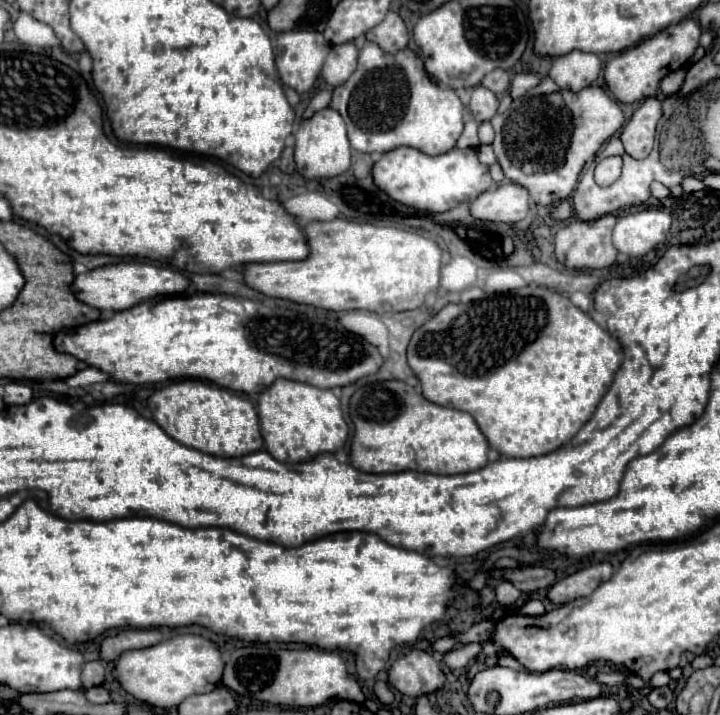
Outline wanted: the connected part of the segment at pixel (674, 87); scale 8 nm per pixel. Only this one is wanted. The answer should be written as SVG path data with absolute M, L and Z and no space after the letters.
M680 68L680 70L676 70L676 72L670 72L670 74L660 82L660 90L662 90L666 96L676 94L676 92L680 90L682 82L684 82L684 74L686 74L684 68Z

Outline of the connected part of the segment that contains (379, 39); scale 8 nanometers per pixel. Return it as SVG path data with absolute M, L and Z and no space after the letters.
M388 12L386 18L366 32L366 40L382 46L386 54L396 54L398 50L404 50L408 44L408 30L402 22L402 18L396 12Z

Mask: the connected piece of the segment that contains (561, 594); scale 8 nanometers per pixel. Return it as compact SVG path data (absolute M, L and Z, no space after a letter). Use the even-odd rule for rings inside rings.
M608 562L578 570L572 576L562 578L548 590L548 600L556 606L562 606L574 598L590 596L602 582L606 582L612 576L612 566Z

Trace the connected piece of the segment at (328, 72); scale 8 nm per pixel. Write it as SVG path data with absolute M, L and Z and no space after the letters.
M352 42L334 46L322 66L324 82L332 88L346 82L346 78L350 78L350 74L356 70L356 58L358 58L358 50Z

